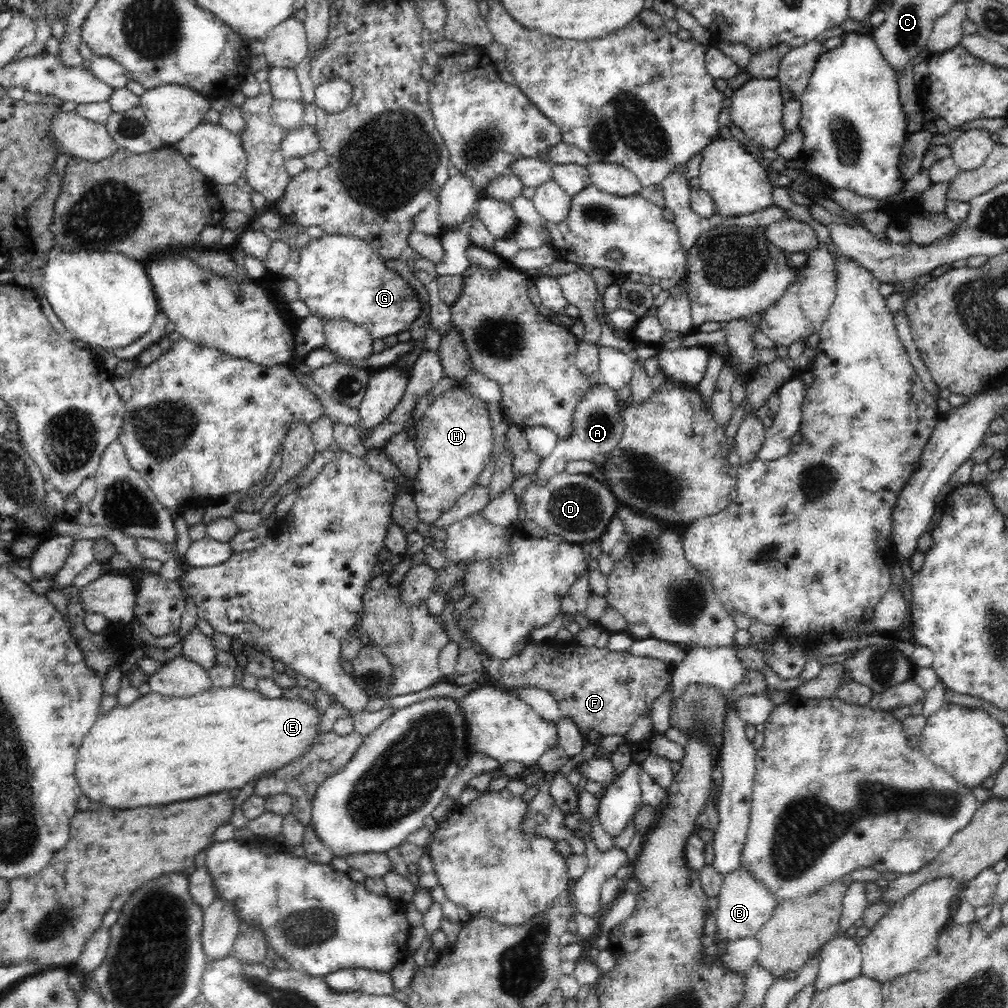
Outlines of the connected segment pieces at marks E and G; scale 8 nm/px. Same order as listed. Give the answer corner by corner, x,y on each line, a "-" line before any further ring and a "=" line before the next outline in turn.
230,686
230,688
212,687
206,692
194,694
194,696
184,696
184,698
174,698
156,694
155,692
148,693
138,700
135,700
128,706
122,706
120,703
114,706
105,715
91,726
86,733
84,740
81,742
77,752
75,777
79,784
81,794
88,797
92,802
99,802
101,808
109,807
112,809
132,809
146,806
158,806
160,804
170,804
174,801
184,801
198,798
199,796
211,795
220,791
230,791
232,788
241,789
249,780
261,772
275,770
275,772
286,766
289,762
297,759
301,754
306,752
306,749
312,744
314,739
320,734
318,732
318,724
320,715
316,711
316,703
308,705
299,699
288,699
283,696
278,698
266,698
257,690
244,690
244,688
=
324,233
319,238
310,239
302,248
299,263
293,279
299,286
299,299
310,308
310,314
325,320
349,320
363,327
374,339
386,339
411,328
412,322
420,314
421,305
417,292
394,270
386,267
376,249
355,236
338,236

